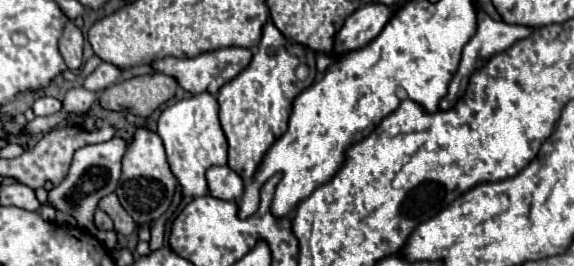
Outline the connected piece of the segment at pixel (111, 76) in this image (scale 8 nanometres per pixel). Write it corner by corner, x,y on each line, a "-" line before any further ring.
100,63
94,73
90,73
86,79
84,79
84,87
90,89
90,91
100,91
100,89
106,89
110,85
114,85
118,79
120,79
120,69
110,65
110,63

